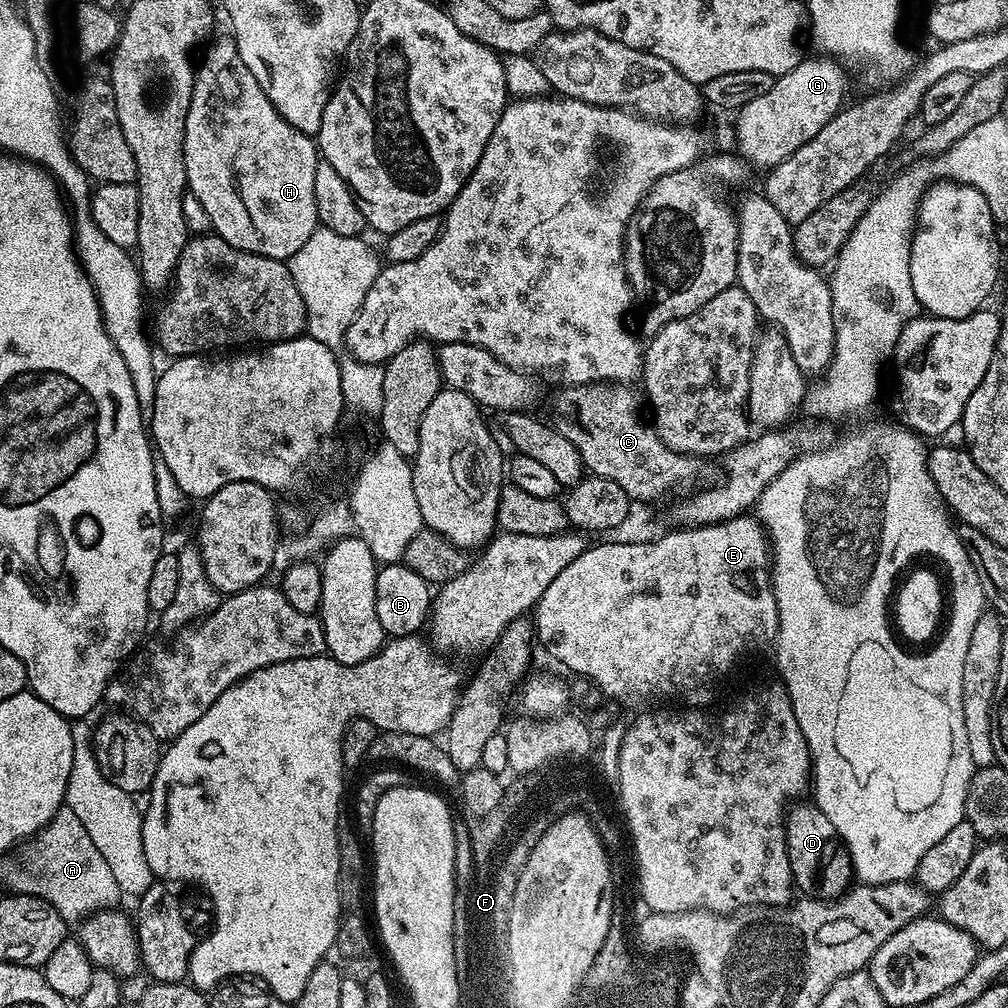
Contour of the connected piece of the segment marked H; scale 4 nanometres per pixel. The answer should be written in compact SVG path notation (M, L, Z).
M231 35L218 37L205 50L204 57L199 57L184 123L187 191L210 214L211 231L238 250L285 262L291 260L320 224L314 202L314 174L320 159L315 139L284 120L262 86L258 86L258 78L246 70L246 62L242 62Z

